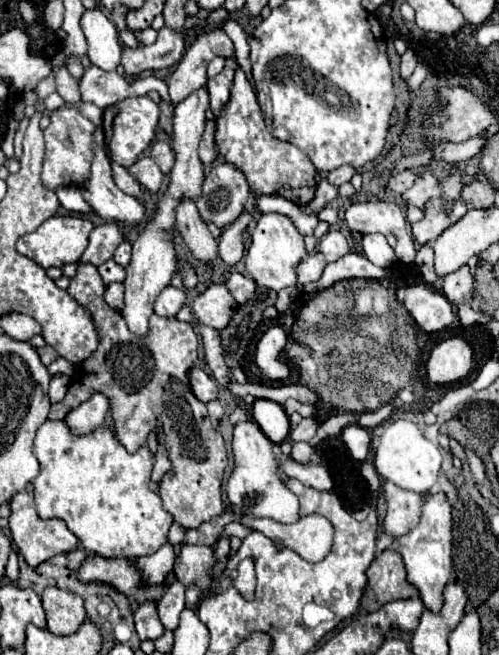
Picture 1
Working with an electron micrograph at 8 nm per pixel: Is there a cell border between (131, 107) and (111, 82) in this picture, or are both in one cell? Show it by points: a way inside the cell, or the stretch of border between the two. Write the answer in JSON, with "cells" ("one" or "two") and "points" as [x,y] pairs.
{"cells":"two","points":[[103,110],[115,103],[119,103],[123,99],[127,99],[127,97],[148,96]]}

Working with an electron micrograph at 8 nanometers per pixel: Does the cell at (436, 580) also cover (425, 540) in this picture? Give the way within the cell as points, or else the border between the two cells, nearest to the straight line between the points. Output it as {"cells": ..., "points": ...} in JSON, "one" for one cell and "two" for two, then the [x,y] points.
{"cells":"one","points":[[425,561]]}

